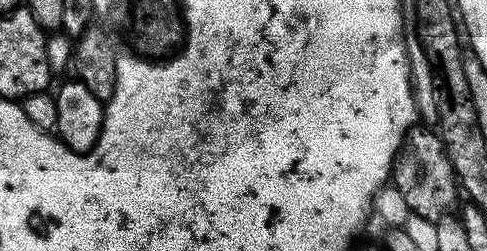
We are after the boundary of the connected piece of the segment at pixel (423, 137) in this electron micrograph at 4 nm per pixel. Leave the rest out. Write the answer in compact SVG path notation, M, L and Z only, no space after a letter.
M414 127L405 136L405 142L397 152L393 163L391 183L407 199L407 207L416 216L438 222L454 212L453 204L459 197L459 182L454 173L445 145L432 128Z

